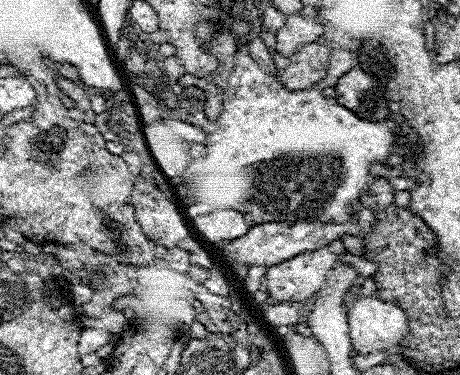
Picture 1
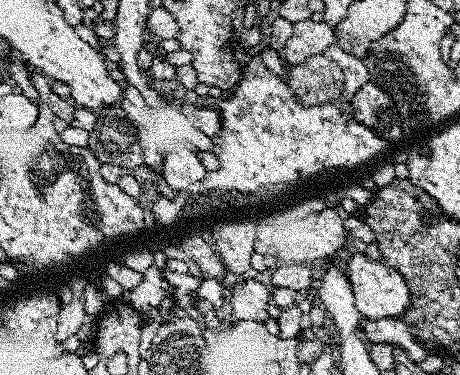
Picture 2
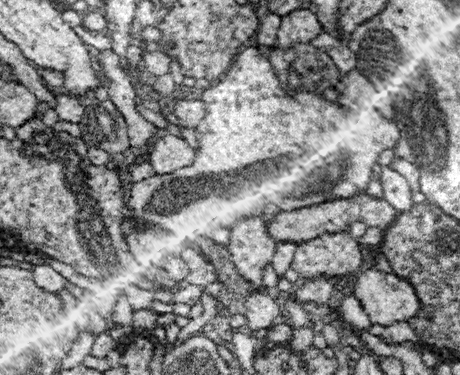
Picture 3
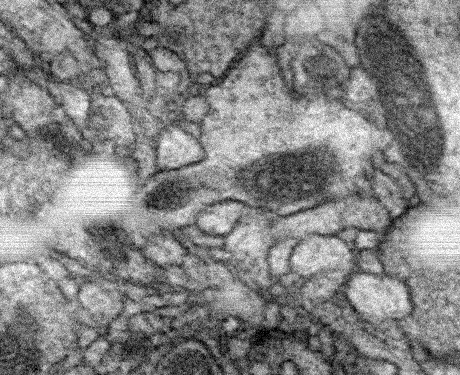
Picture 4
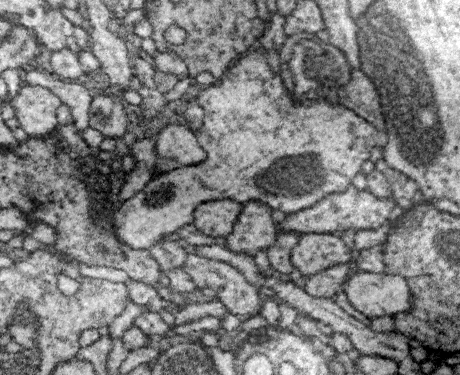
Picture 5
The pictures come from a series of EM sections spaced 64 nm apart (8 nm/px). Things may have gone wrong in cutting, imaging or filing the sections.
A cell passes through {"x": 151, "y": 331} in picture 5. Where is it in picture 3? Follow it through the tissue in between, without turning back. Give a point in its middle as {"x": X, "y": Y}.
{"x": 145, "y": 322}

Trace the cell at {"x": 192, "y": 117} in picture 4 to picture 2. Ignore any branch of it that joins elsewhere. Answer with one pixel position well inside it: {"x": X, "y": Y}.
{"x": 205, "y": 121}

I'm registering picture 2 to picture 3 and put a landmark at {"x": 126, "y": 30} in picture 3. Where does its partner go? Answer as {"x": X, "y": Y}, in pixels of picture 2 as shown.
{"x": 138, "y": 41}

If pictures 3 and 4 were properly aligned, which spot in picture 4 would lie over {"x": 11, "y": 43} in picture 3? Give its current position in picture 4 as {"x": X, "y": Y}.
{"x": 17, "y": 39}

